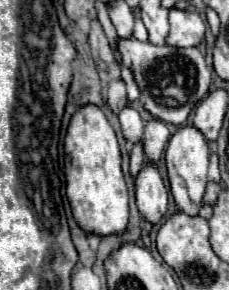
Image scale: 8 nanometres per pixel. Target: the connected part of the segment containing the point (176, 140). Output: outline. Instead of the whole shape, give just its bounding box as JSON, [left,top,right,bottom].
[166,125,208,215]

